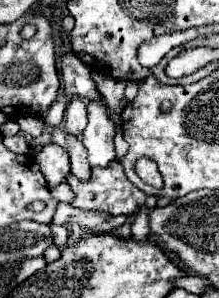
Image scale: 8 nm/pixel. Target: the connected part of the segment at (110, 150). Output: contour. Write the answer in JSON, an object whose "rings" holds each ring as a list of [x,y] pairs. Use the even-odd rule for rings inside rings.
{"rings":[[[104,99],[88,101],[88,125],[82,133],[82,143],[88,149],[92,167],[104,167],[116,159],[114,153],[114,123],[108,117]]]}

